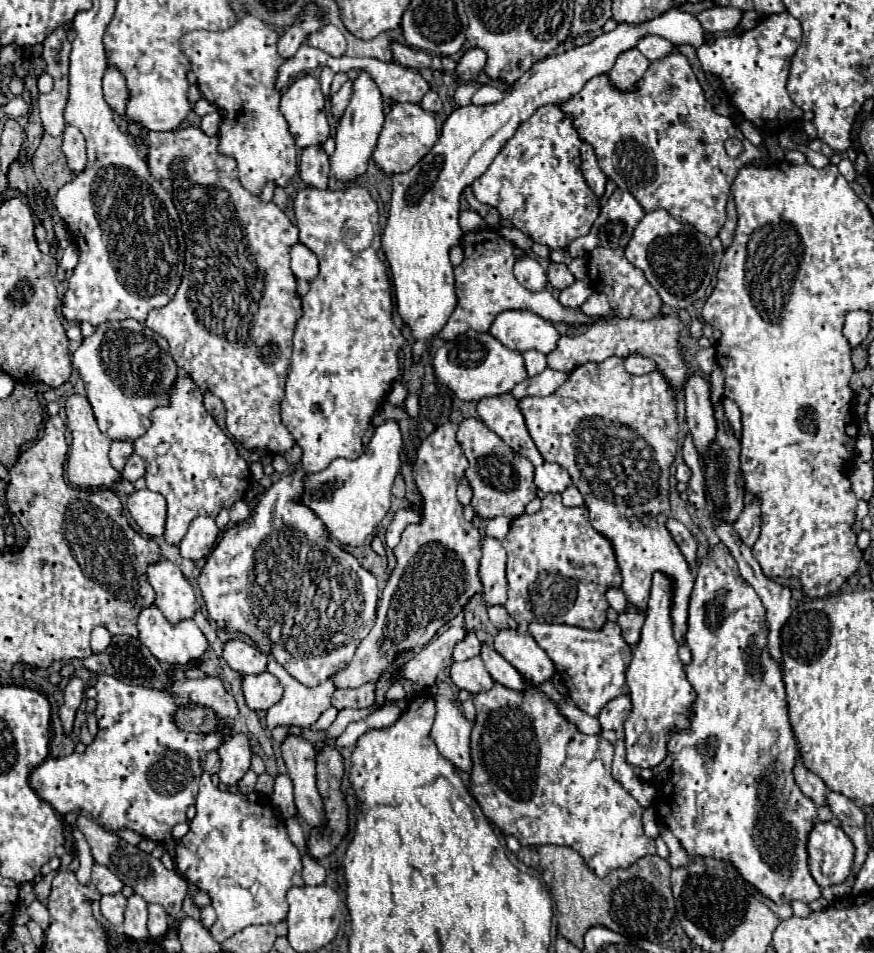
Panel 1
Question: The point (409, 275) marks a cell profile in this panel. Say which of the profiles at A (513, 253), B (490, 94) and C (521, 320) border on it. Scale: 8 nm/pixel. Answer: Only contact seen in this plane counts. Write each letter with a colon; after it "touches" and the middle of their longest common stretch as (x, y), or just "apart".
A: touches (455, 304)
B: touches (487, 103)
C: apart

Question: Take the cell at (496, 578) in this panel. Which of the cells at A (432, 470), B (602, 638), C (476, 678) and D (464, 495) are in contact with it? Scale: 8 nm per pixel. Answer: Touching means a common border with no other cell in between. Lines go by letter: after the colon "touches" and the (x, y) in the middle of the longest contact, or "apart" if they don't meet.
A: touches (478, 567)
B: apart
C: apart
D: apart

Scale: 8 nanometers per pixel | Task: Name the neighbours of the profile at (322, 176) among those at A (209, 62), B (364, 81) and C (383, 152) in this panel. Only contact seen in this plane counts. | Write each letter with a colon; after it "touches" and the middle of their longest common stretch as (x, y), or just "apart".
A: touches (298, 162)
B: touches (329, 165)
C: apart

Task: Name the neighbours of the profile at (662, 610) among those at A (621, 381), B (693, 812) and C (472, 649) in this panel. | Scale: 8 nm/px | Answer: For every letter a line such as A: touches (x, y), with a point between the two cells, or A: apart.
A: touches (672, 599)
B: touches (689, 709)
C: apart

